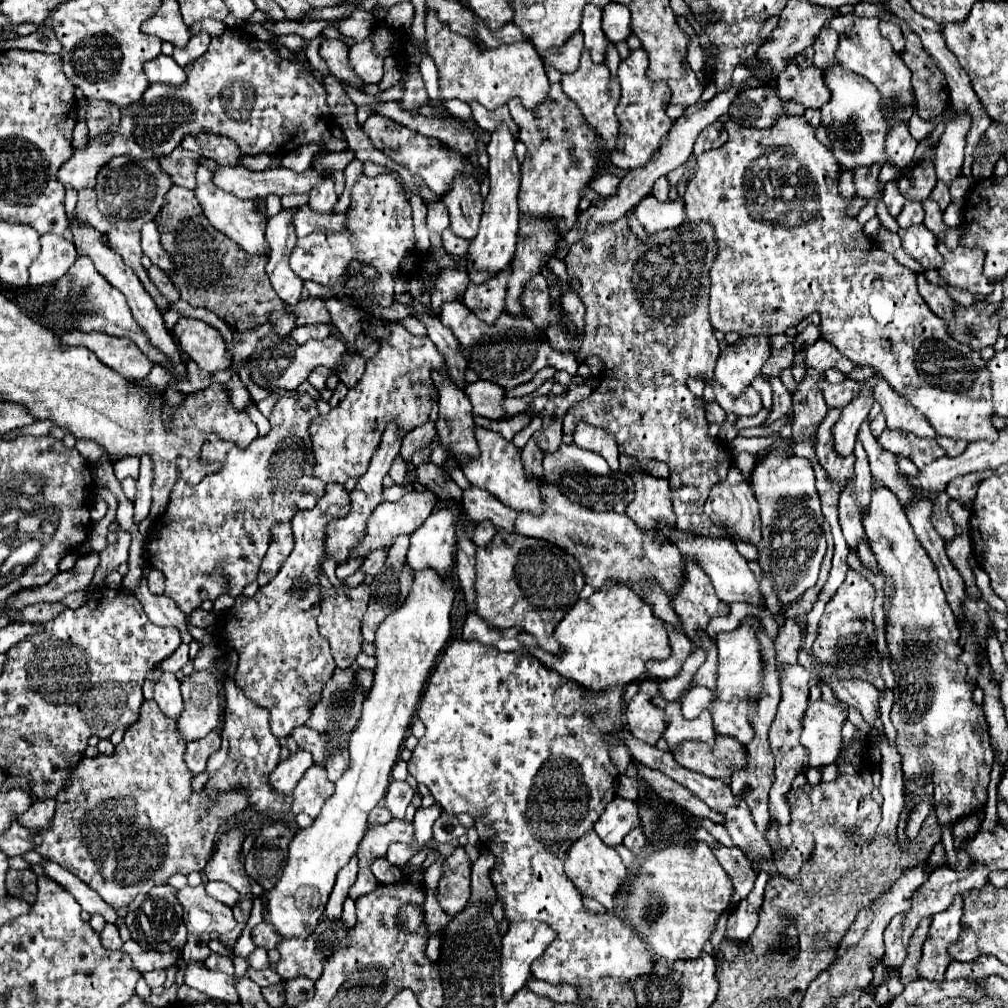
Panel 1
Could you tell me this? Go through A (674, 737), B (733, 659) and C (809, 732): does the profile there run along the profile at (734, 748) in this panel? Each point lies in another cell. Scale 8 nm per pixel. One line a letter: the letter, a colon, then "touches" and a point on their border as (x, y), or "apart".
A: touches (696, 741)
B: touches (734, 737)
C: apart

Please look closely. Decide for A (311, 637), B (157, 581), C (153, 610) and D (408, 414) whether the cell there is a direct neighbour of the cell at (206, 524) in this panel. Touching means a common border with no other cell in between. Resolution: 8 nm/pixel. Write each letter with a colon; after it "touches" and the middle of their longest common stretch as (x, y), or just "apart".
A: touches (310, 508)
B: touches (162, 575)
C: touches (176, 604)
D: touches (313, 452)

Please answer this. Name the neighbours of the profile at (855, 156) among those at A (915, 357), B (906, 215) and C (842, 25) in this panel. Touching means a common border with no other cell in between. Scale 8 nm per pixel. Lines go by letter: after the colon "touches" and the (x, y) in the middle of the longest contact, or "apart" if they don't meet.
A: touches (836, 159)
B: apart
C: touches (874, 87)

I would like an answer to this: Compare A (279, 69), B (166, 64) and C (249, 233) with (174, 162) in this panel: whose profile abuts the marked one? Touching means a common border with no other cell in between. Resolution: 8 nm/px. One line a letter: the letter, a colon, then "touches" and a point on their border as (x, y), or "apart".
A: touches (170, 152)
B: apart
C: touches (194, 176)

